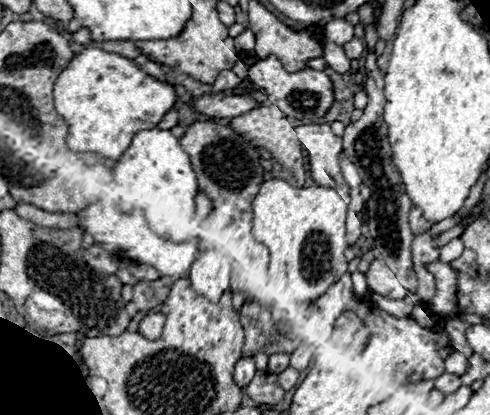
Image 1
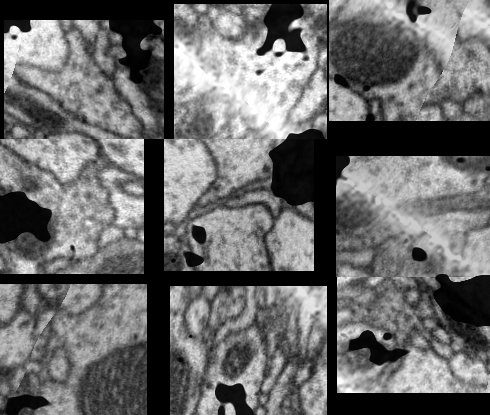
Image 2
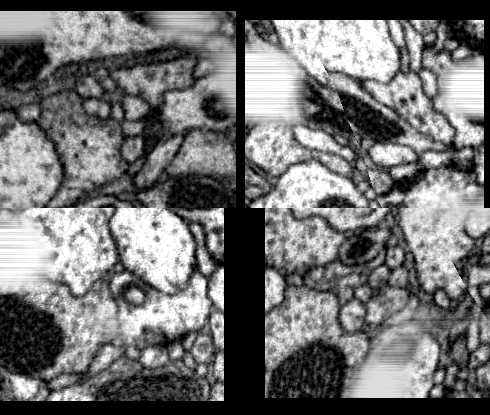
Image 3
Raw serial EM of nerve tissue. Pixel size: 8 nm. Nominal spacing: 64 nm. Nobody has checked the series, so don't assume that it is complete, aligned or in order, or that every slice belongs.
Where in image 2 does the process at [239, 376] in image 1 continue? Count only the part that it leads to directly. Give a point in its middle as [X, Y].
[197, 318]

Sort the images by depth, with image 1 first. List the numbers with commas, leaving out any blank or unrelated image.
1, 3, 2

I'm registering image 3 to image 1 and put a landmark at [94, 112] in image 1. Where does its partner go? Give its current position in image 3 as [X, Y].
[72, 250]

